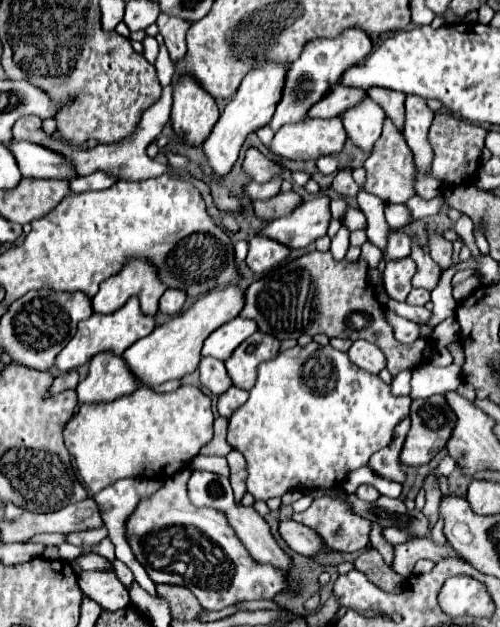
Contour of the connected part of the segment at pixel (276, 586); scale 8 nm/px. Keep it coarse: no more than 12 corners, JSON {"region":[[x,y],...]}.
{"region":[[181,470],[127,520],[149,578],[205,610],[275,598],[217,510],[193,508]]}

